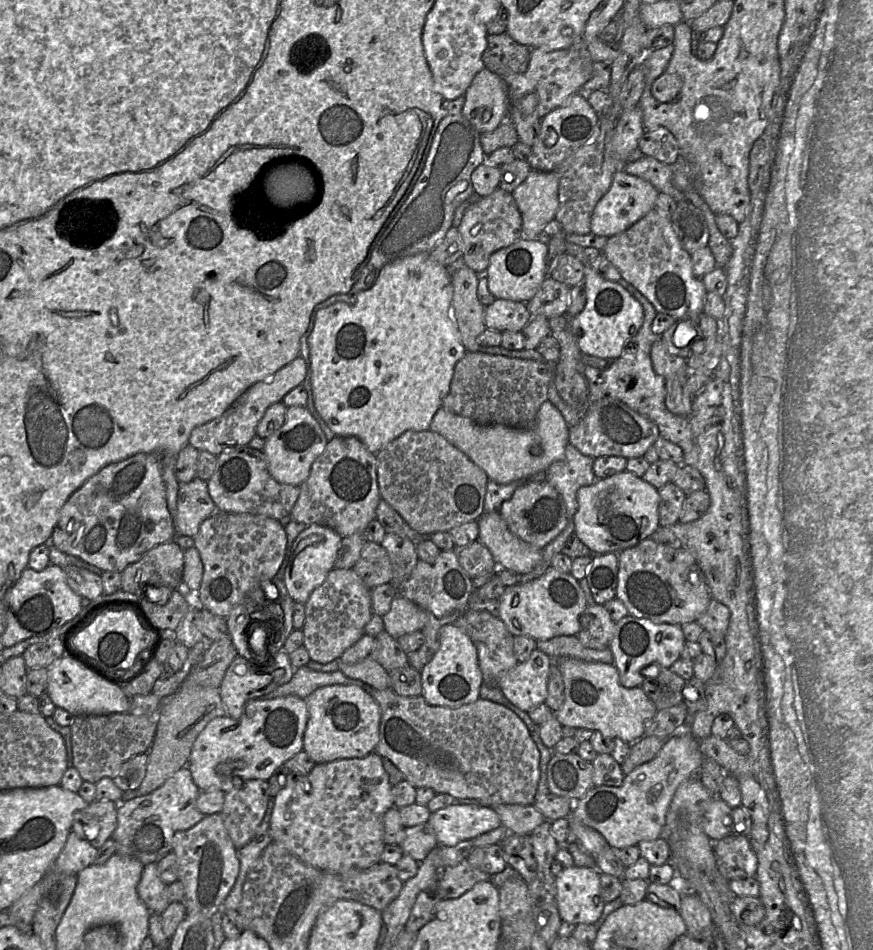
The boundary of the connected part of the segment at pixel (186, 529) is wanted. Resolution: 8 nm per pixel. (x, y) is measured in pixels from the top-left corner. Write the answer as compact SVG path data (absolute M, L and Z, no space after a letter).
M195 477L188 483L179 483L177 514L174 521L176 535L194 537L200 524L217 510L207 481Z

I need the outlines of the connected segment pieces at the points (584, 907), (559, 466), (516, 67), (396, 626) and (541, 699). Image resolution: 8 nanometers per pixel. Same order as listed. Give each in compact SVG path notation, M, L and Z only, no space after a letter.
M572 866L555 877L556 901L562 921L594 924L606 902L601 895L600 872L596 868Z
M568 443L564 459L552 463L546 471L546 481L563 498L568 520L574 520L577 512L577 491L592 485L597 479L593 471L594 459Z
M507 32L487 36L487 48L483 53L485 68L501 77L509 77L512 74L525 73L529 67L532 48L514 40Z
M397 595L388 612L382 616L384 630L393 638L421 631L427 622L428 612L412 601Z
M534 649L529 658L518 662L500 680L499 688L504 696L519 709L528 712L545 702L548 694L548 677L552 665L552 658L539 649Z

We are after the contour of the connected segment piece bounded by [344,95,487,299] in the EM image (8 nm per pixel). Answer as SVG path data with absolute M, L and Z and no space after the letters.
M465 95L455 100L443 99L442 108L446 111L446 115L437 127L423 171L413 187L411 194L375 245L371 257L358 280L354 283L351 290L344 294L347 295L349 299L355 299L357 294L371 288L385 265L417 254L430 253L442 242L448 230L452 227L454 213L457 207L473 194L471 174L474 169L484 163L485 157L487 156L485 156L482 151L480 133L462 114L464 102Z

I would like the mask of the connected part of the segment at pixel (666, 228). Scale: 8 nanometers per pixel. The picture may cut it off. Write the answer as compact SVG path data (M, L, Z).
M651 210L625 231L608 238L602 254L619 271L622 280L634 286L653 305L657 313L668 314L676 321L696 319L704 313L705 297L708 292L702 278L693 273L691 255L678 240L671 219L661 215L657 210Z

